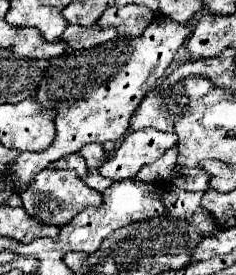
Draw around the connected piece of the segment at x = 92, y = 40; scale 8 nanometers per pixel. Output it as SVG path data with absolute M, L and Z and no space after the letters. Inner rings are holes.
M97 24L89 26L89 28L67 26L65 32L61 34L61 40L65 40L67 48L71 48L71 50L83 50L83 48L99 46L115 36L117 36L117 28L99 28Z

